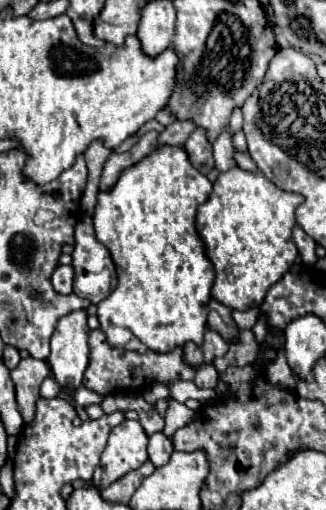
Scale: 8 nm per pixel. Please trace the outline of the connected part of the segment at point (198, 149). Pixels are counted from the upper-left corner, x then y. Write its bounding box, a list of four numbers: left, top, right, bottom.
[183,130,213,174]

